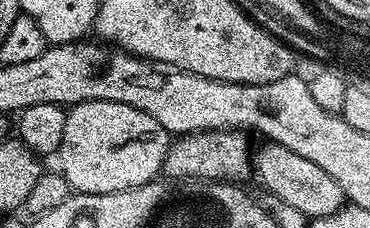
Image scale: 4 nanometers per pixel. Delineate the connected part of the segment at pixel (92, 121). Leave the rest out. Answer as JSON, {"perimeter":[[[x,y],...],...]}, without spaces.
{"perimeter":[[[87,100],[81,104],[73,104],[67,109],[67,113],[66,130],[62,134],[58,153],[58,171],[76,192],[114,194],[118,190],[130,190],[148,184],[161,175],[168,153],[170,133],[158,122],[154,122],[150,114],[134,110],[134,106],[126,106],[122,102],[105,100]]]}

